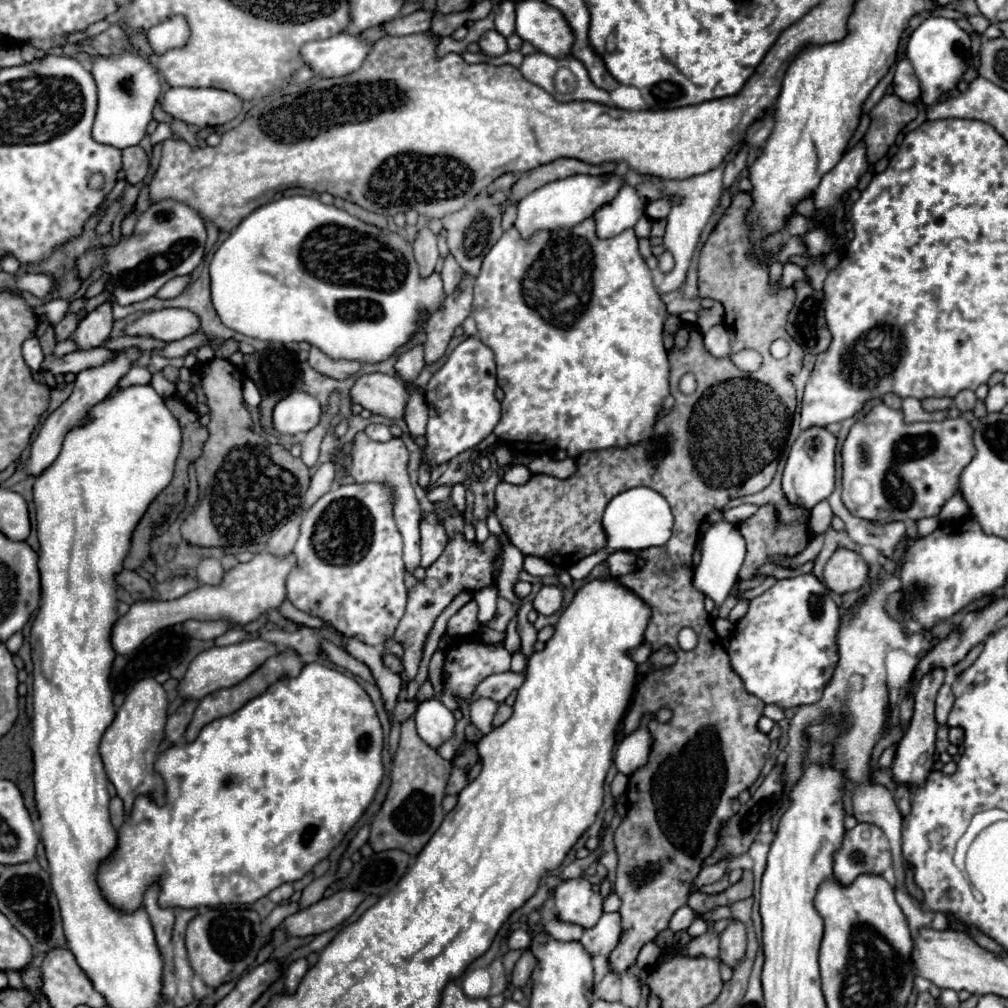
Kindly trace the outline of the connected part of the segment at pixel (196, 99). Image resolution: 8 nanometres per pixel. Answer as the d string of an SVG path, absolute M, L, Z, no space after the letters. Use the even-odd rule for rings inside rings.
M169 88L161 98L163 112L197 128L231 122L241 106L241 98L217 88Z

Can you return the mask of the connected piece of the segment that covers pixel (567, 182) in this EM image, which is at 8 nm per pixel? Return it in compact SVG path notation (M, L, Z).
M579 174L579 176L569 176L563 180L549 182L519 202L515 228L523 236L531 236L533 232L537 232L541 228L555 230L555 228L565 228L565 226L567 228L577 226L581 220L589 218L597 208L601 208L603 204L609 204L609 200L613 200L613 196L617 196L621 186L625 186L625 180L619 174L607 174L607 176Z

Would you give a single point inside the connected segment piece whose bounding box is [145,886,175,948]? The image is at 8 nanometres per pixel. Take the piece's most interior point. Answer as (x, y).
(162, 919)

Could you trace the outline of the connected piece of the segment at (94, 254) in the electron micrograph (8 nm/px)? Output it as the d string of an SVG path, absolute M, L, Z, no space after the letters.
M161 200L151 204L137 220L135 232L131 238L123 238L117 246L103 250L89 250L79 258L77 268L83 278L87 278L101 262L107 258L105 272L111 274L109 284L105 286L115 294L121 306L147 300L157 294L157 290L175 276L191 274L203 258L205 250L205 224L203 218L183 202L177 200Z

